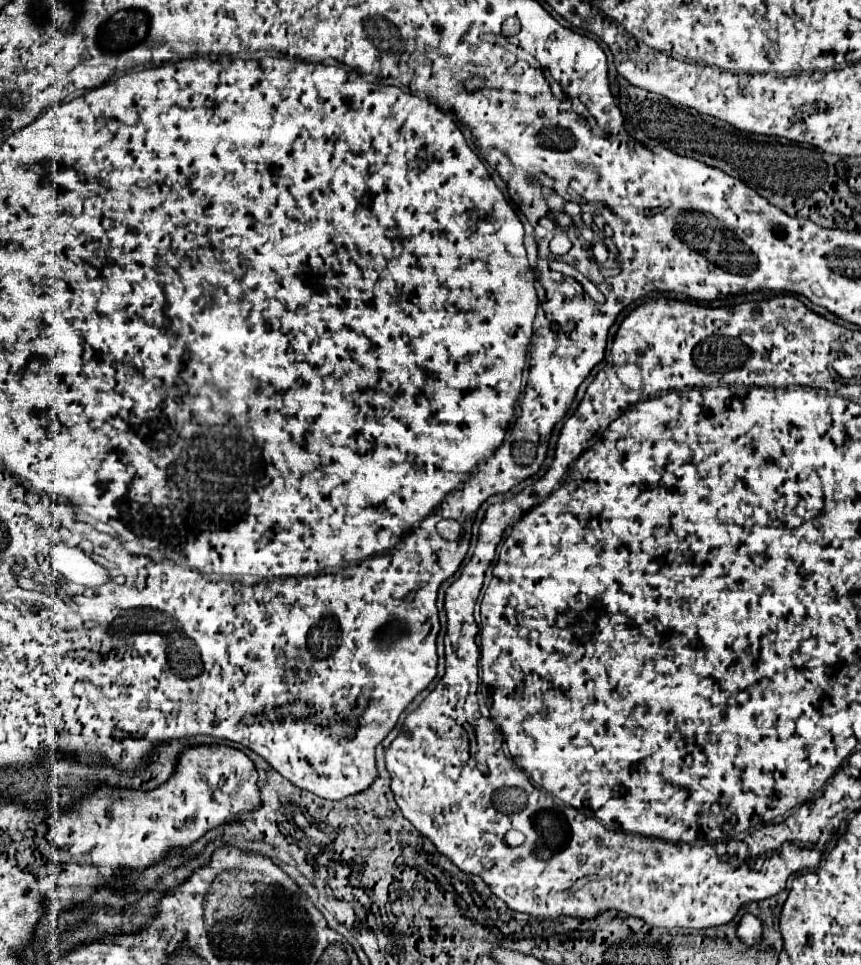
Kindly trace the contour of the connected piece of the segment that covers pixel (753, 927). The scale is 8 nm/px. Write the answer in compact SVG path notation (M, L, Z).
M745 913L737 927L737 937L741 939L741 943L755 945L761 941L761 935L763 935L763 921L753 913Z

